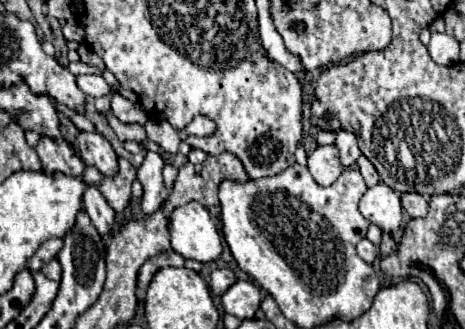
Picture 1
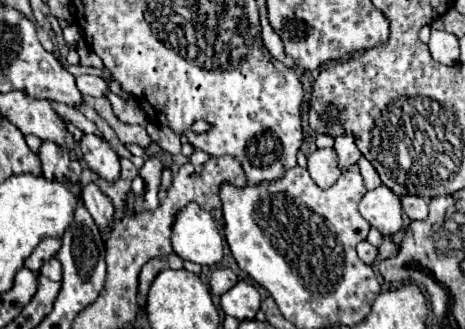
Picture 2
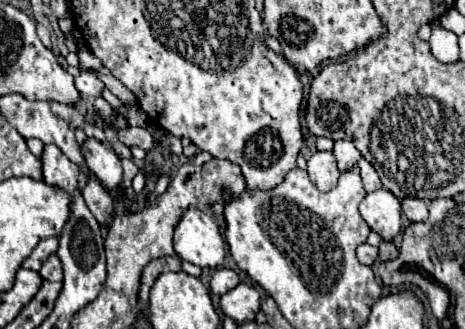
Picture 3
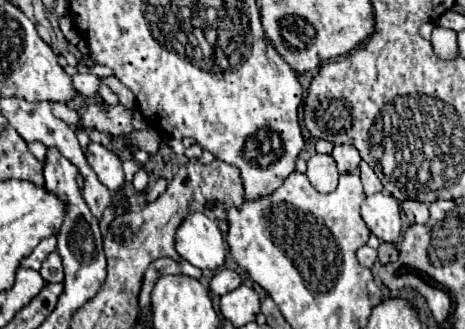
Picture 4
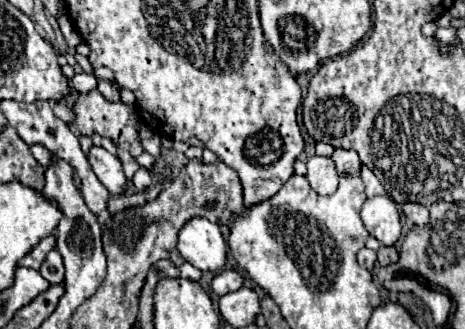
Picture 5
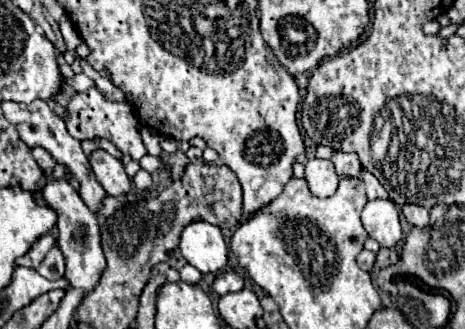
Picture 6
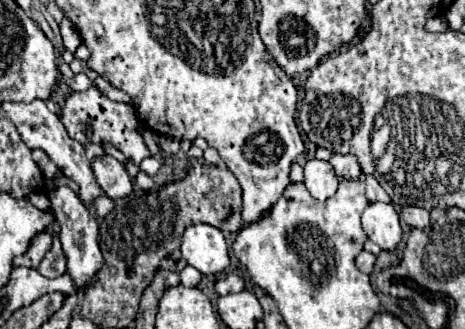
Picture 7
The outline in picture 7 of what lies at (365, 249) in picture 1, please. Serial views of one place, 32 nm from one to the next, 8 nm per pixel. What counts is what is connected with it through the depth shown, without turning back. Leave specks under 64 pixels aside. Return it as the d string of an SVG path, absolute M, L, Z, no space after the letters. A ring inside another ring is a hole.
M366 250L360 252L358 258L356 258L356 266L358 266L358 270L364 272L364 274L370 274L370 272L372 272L374 262L376 262L376 258L374 258L370 252L366 252Z

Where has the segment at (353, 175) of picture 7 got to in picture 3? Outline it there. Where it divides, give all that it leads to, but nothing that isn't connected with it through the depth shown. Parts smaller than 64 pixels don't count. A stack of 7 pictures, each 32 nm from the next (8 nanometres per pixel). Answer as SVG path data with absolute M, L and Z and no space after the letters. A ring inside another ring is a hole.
M338 140L334 144L334 156L336 156L336 162L338 162L338 170L340 172L348 172L348 170L354 170L358 160L362 158L360 152L356 150L356 146L350 142L350 140Z

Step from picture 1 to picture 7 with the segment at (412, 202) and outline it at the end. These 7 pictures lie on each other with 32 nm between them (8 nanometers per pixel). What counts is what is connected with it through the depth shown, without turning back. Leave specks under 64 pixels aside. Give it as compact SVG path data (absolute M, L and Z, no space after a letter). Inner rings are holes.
M404 206L400 212L402 220L410 226L410 228L428 228L430 224L430 214L426 208L418 208L418 206Z

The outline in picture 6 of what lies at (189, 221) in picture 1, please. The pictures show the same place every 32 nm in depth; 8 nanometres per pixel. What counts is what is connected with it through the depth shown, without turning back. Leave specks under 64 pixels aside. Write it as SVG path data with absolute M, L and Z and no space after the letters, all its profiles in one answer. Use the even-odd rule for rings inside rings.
M192 222L180 238L180 252L188 264L202 274L218 274L228 264L228 246L218 226L208 222Z

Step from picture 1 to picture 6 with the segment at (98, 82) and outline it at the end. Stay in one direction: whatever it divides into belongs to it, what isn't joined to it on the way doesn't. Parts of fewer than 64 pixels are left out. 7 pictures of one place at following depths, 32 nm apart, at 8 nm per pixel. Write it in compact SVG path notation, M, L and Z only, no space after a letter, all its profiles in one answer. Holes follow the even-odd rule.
M76 74L76 76L70 80L70 86L72 86L76 92L84 92L84 90L92 88L94 82L92 82L86 74Z

